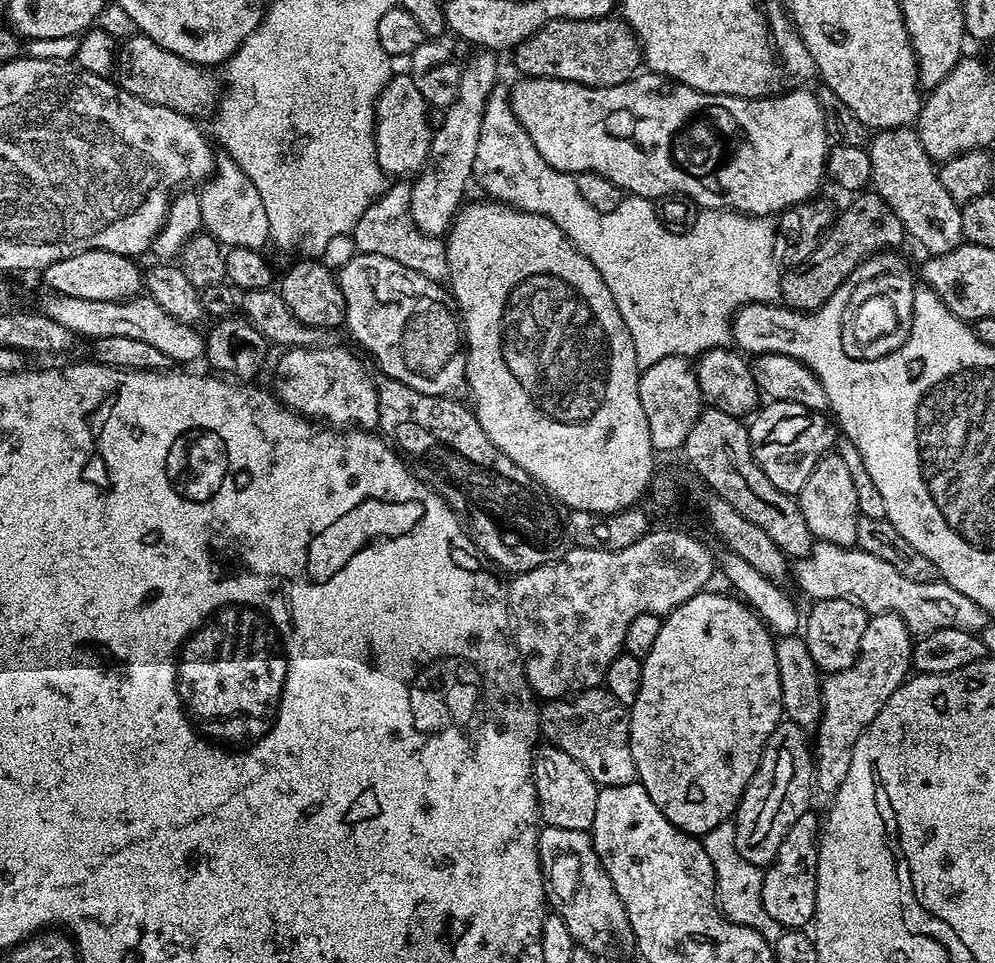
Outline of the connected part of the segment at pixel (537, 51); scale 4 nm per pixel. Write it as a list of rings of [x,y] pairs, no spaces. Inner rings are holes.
[[[620,18],[552,20],[511,53],[521,77],[545,76],[591,88],[609,88],[632,79],[642,68],[640,40]]]

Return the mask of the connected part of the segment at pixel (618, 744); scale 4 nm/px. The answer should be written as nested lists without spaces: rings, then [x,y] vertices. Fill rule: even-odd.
[[[587,688],[567,698],[549,700],[539,709],[543,739],[570,754],[597,784],[626,786],[637,783],[634,754],[630,746],[630,712],[607,688]],[[545,707],[545,708],[544,708]]]

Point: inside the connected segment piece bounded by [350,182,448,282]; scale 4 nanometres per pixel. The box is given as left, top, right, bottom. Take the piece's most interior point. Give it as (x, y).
(388, 229)

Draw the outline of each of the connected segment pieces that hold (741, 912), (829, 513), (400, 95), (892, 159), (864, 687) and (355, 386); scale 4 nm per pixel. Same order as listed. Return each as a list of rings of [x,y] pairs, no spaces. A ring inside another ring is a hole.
[[[726,819],[714,830],[710,830],[702,838],[706,854],[710,854],[710,862],[714,866],[714,878],[716,879],[716,902],[725,920],[731,924],[741,924],[750,930],[758,930],[762,938],[766,938],[768,944],[774,945],[778,938],[782,938],[785,928],[770,914],[766,914],[766,906],[762,906],[762,882],[764,873],[761,865],[746,862],[742,854],[738,854],[738,842],[736,841],[736,826],[731,819]]]
[[[835,454],[824,456],[818,466],[806,478],[806,486],[798,493],[798,503],[805,516],[806,526],[817,541],[825,540],[843,548],[856,544],[860,511],[858,510],[858,493],[854,491],[854,481],[850,478],[850,469],[846,462]]]
[[[393,75],[384,87],[381,96],[381,109],[392,116],[377,117],[375,128],[375,150],[379,166],[385,175],[404,178],[419,173],[431,157],[432,125],[430,126],[426,111],[428,105],[420,95],[411,75]]]
[[[911,127],[877,131],[867,145],[872,167],[871,187],[904,223],[905,233],[925,248],[928,256],[945,256],[965,243],[961,205],[946,194],[937,165],[922,150],[920,135]]]
[[[893,612],[875,613],[862,634],[855,662],[846,670],[829,673],[823,679],[823,712],[816,728],[816,744],[814,740],[813,779],[815,787],[826,796],[833,795],[842,784],[857,738],[879,714],[890,694],[907,679],[913,647],[912,633],[900,615]]]
[[[290,348],[276,364],[274,395],[286,408],[328,426],[355,426],[372,430],[380,423],[378,384],[368,368],[348,348]]]

